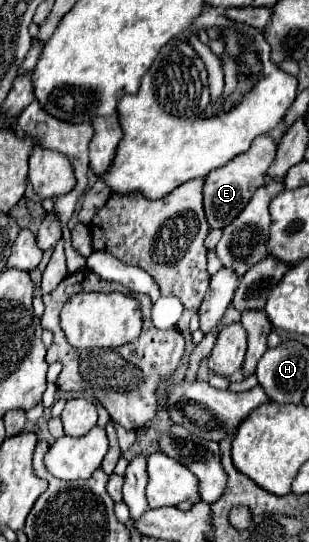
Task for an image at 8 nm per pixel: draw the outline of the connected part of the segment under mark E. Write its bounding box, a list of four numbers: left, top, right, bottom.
[203,134,277,228]

